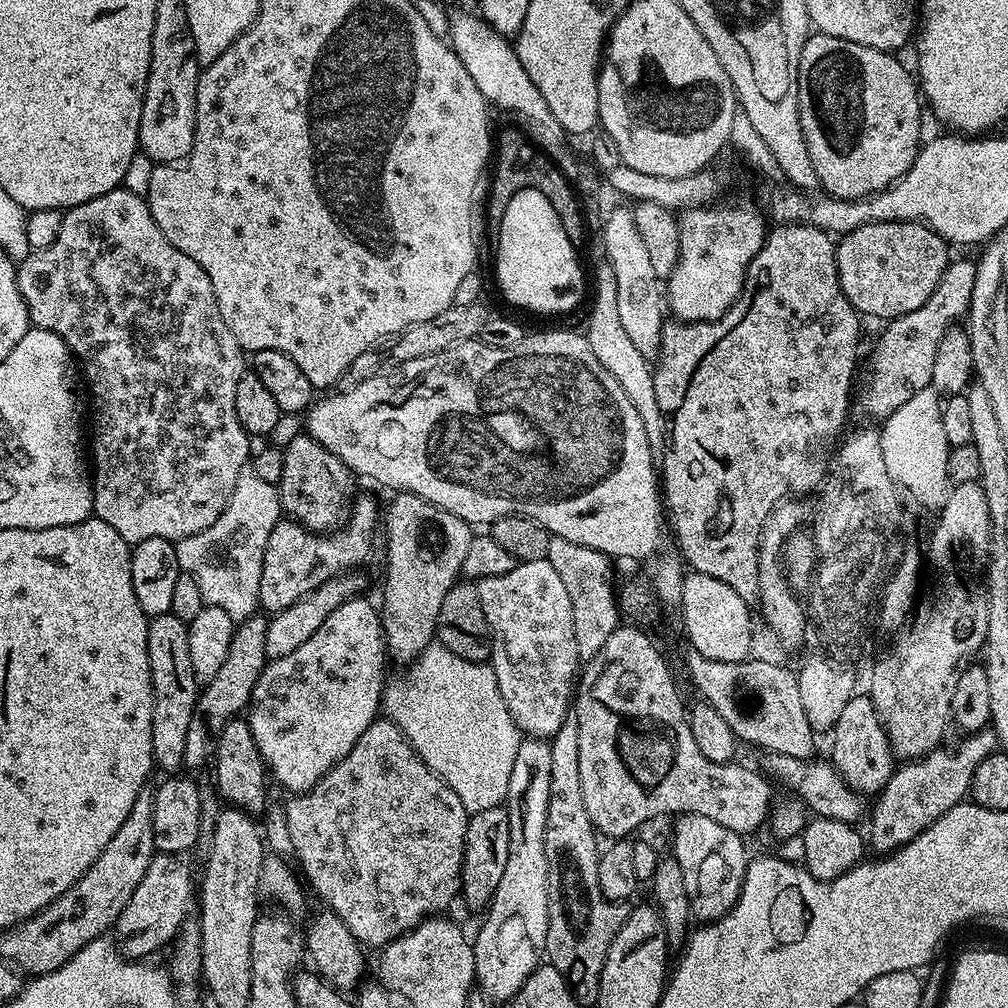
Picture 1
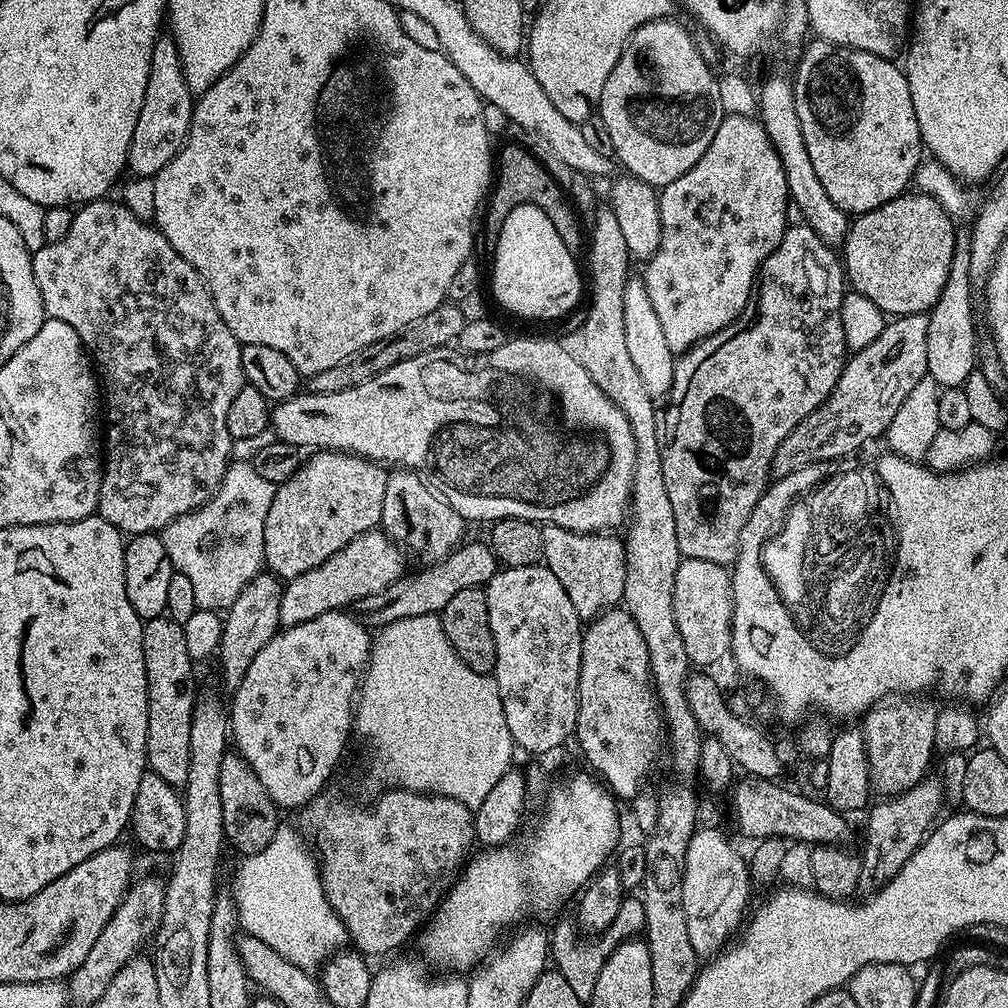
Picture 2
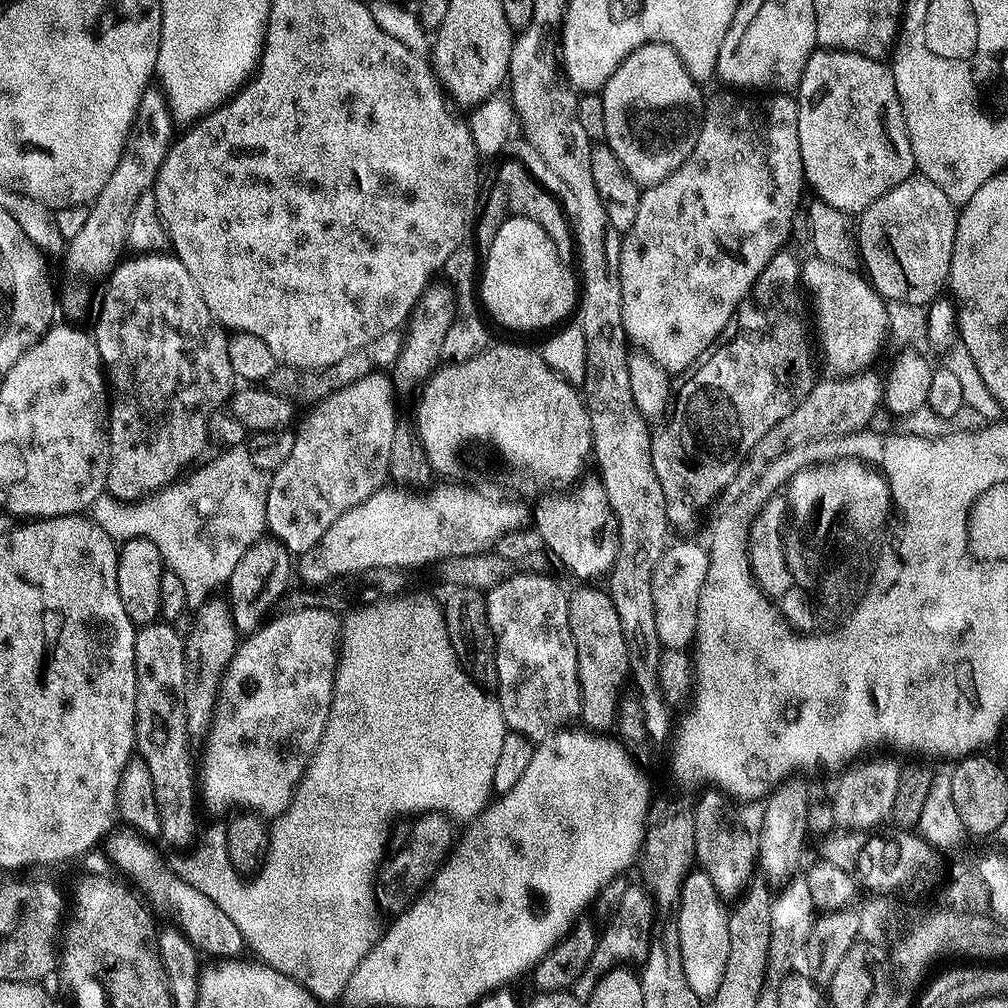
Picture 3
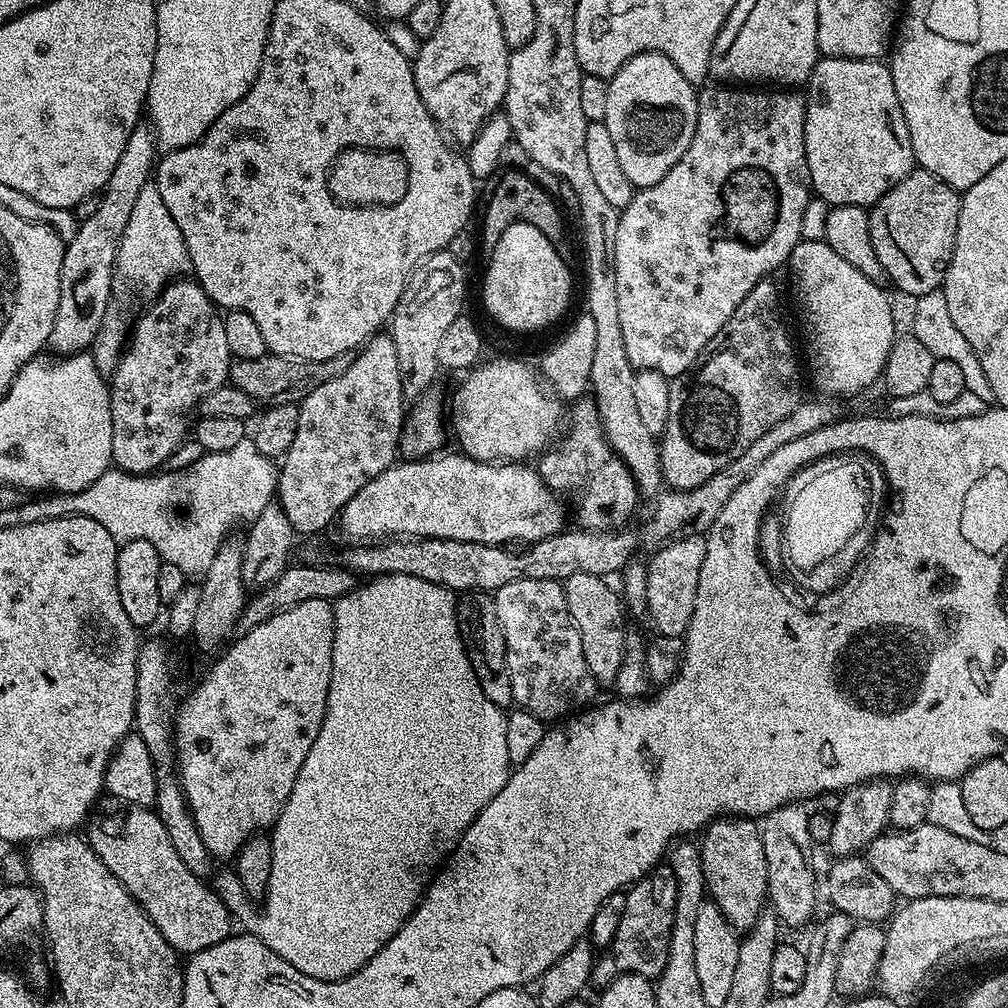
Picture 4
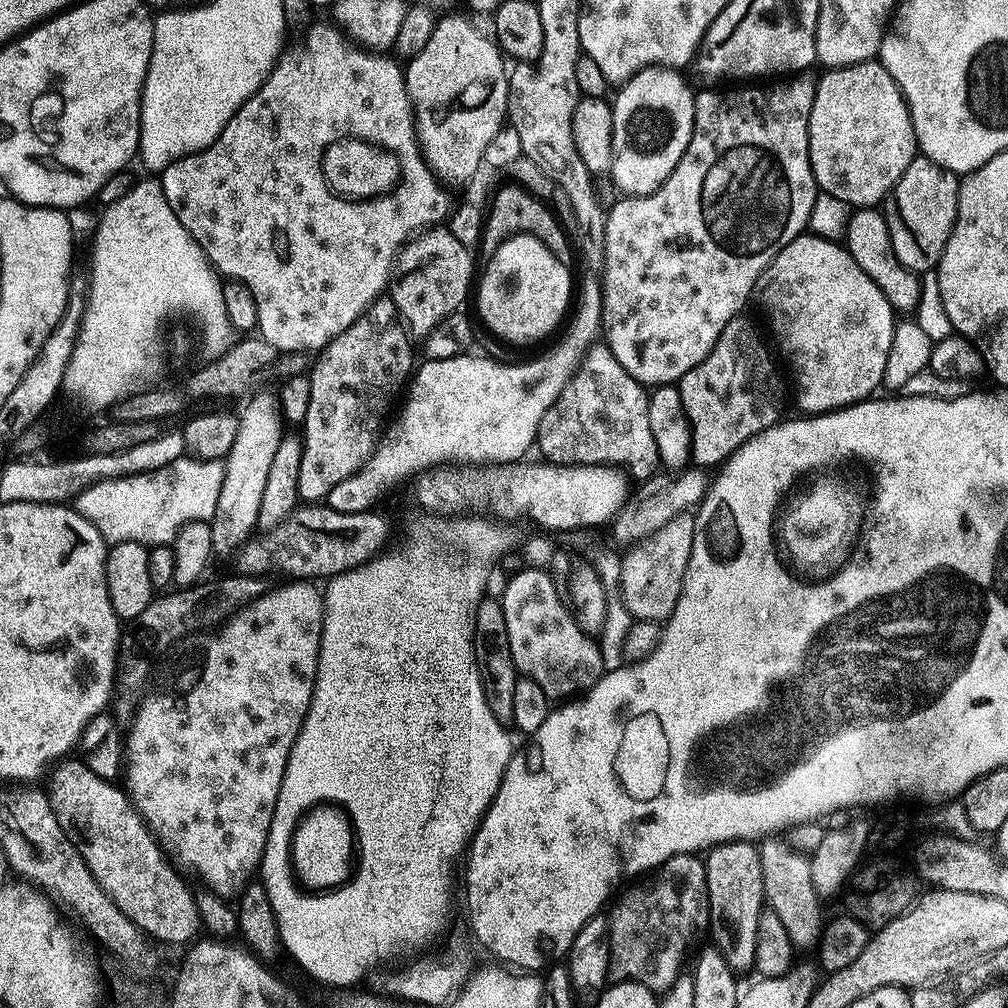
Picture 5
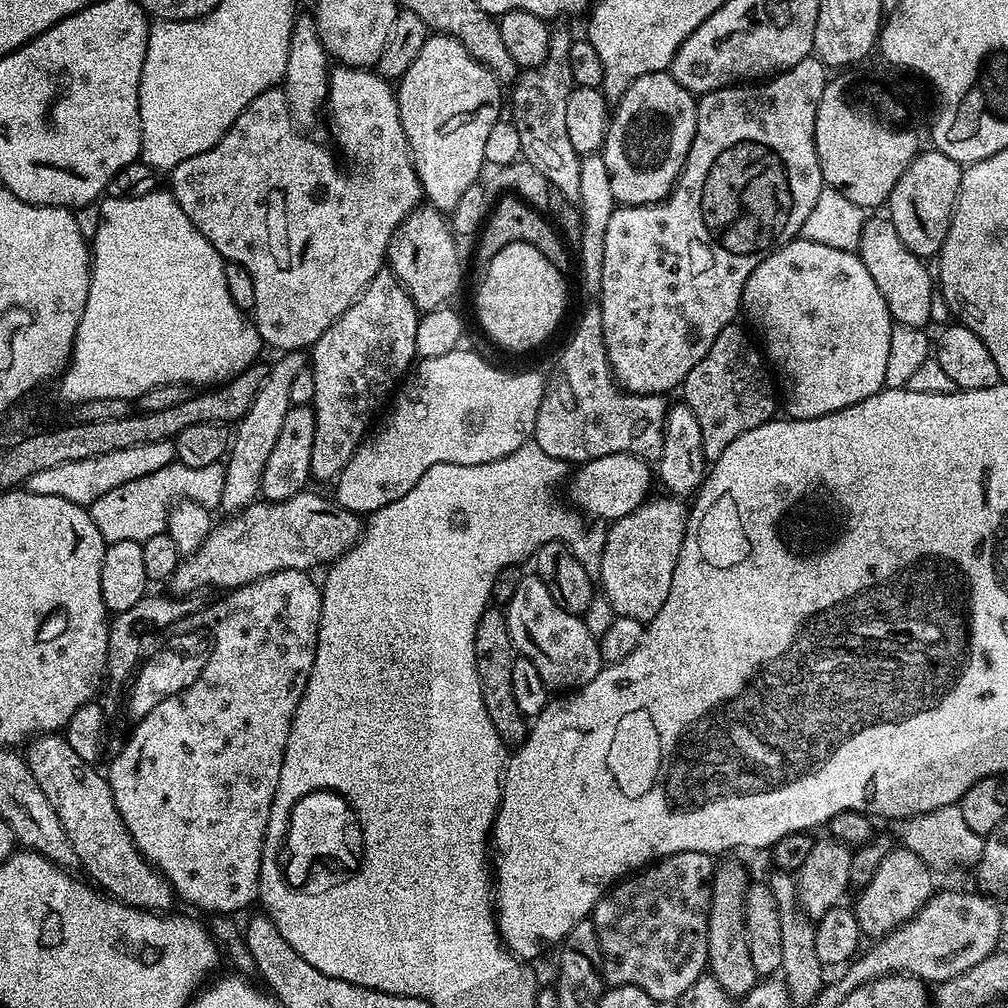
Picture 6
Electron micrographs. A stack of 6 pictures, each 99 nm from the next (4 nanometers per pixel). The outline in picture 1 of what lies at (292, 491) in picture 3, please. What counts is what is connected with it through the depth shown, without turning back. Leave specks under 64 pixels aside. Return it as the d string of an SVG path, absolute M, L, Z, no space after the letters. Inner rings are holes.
M359 496L351 501L346 523L331 534L309 532L291 518L280 519L274 530L270 530L266 554L262 558L262 582L258 601L259 607L265 608L265 613L275 614L286 610L286 606L294 606L298 598L310 594L328 580L361 567L359 564L372 552L372 535L378 532L382 508L381 505L380 508L376 505L374 497Z

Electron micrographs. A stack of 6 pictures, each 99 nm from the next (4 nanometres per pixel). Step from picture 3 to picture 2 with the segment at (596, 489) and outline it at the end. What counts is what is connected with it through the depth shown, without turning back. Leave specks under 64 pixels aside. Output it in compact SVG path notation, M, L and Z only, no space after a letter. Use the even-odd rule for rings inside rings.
M544 524L542 529L543 563L562 582L562 590L570 594L570 602L574 602L581 621L591 622L623 601L626 550L619 535L616 537L611 531L575 532L553 524Z

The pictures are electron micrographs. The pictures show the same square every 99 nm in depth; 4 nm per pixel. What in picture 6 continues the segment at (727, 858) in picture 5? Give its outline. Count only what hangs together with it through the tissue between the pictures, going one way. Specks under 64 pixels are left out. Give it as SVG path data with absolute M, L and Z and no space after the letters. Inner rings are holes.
M724 864L712 874L712 897L708 911L708 968L710 975L726 989L729 996L743 998L758 983L754 961L750 959L746 930L746 894L750 887L748 872L740 864Z

